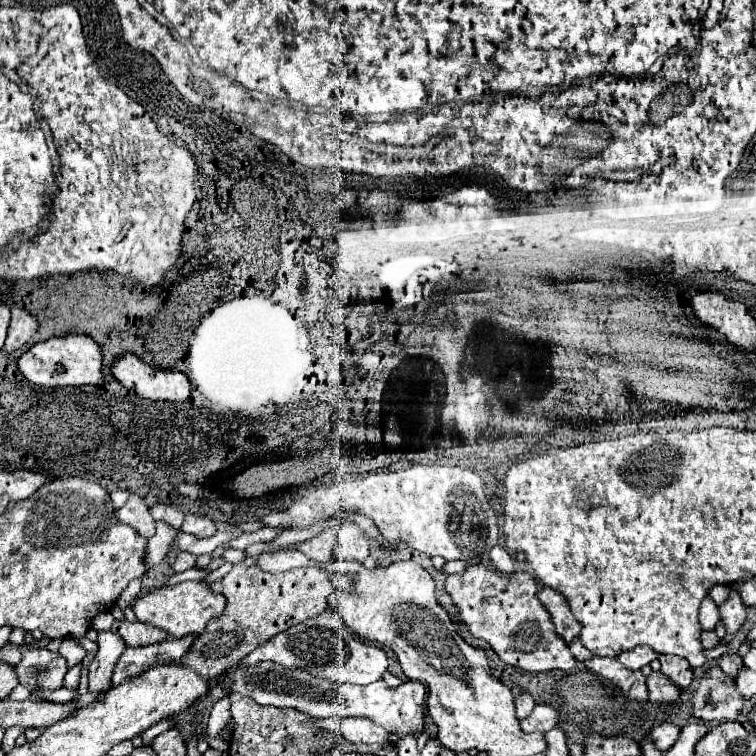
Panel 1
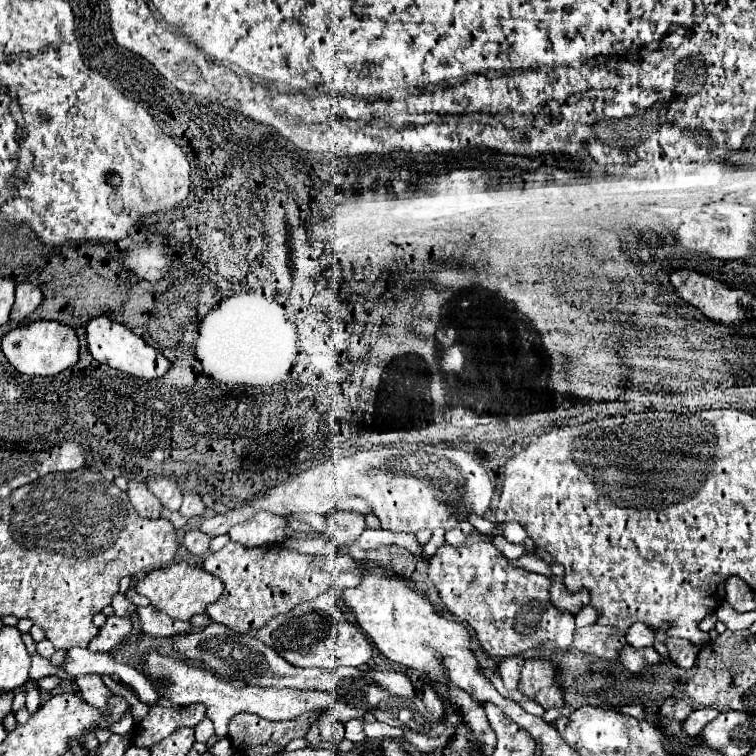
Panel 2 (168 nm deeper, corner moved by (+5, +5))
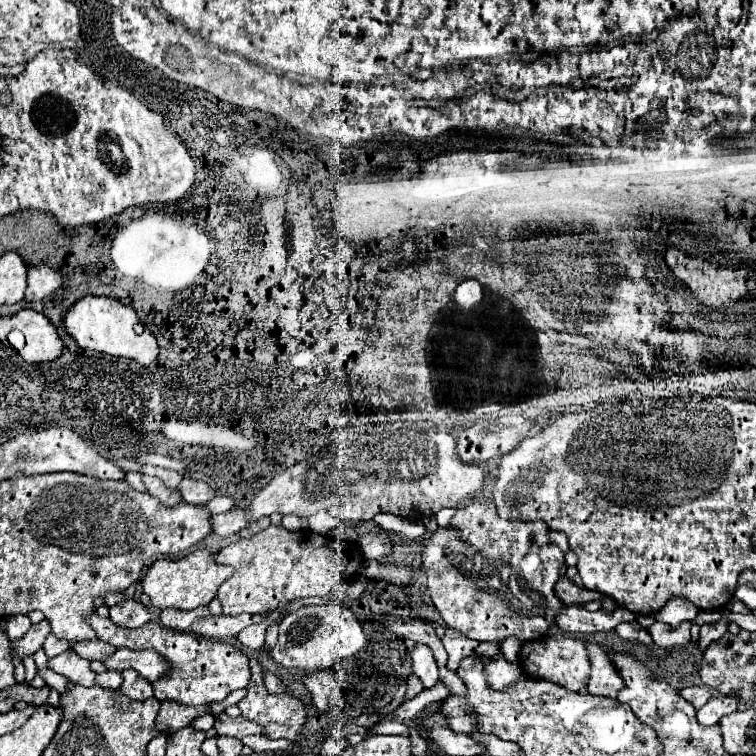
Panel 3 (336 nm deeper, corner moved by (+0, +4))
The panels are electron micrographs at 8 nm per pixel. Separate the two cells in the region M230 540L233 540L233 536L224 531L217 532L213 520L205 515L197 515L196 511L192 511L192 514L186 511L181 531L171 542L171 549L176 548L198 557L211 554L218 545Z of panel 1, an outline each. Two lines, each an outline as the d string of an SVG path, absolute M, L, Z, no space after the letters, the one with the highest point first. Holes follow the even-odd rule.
M196 511L185 513L185 520L181 526L181 532L186 532L199 539L210 538L217 534L215 522L205 515L197 515Z
M179 531L179 534L176 535L174 541L171 542L171 549L176 548L182 552L189 552L198 557L205 554L211 554L218 545L230 540L233 540L233 536L224 531L219 531L217 534L214 534L214 536L203 539Z

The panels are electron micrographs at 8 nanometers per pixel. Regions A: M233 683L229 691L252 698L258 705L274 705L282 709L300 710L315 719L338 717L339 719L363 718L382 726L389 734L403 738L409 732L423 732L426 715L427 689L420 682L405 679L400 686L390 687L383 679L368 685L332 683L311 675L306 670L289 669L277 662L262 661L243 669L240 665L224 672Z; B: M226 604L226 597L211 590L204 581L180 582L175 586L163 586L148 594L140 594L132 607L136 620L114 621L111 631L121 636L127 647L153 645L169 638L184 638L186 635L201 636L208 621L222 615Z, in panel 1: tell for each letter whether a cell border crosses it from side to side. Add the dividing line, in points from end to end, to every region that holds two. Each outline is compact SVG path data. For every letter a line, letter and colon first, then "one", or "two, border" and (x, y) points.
A: one
B: two, border (136, 619), (160, 627), (170, 637)

